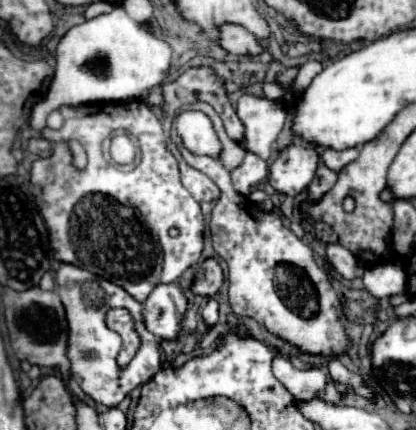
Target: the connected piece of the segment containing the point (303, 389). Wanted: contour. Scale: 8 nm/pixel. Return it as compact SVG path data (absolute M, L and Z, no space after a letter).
M276 357L272 363L276 379L298 399L316 399L326 389L326 373L318 367L298 369L288 359Z

